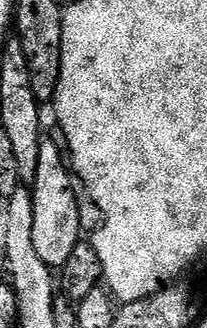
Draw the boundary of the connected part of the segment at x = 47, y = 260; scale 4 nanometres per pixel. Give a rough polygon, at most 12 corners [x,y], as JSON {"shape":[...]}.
{"shape":[[58,137],[39,138],[31,185],[39,258],[64,269],[81,232],[75,176]]}

